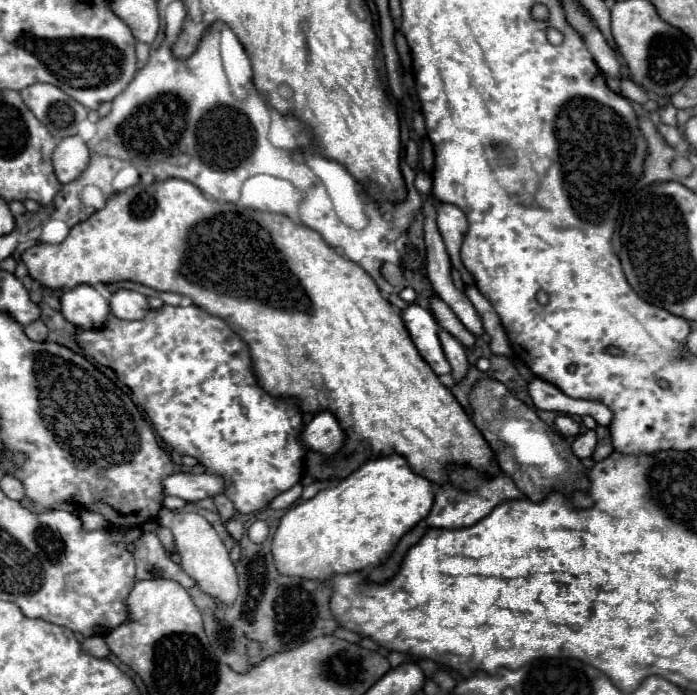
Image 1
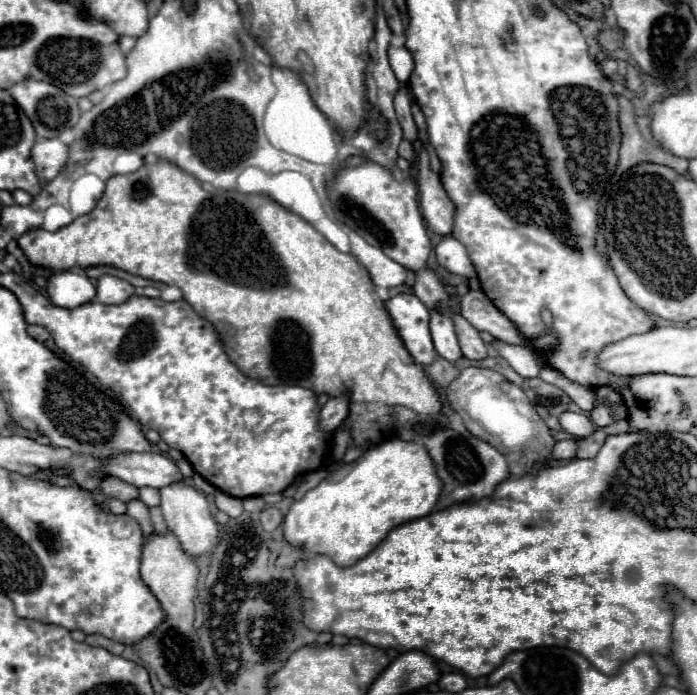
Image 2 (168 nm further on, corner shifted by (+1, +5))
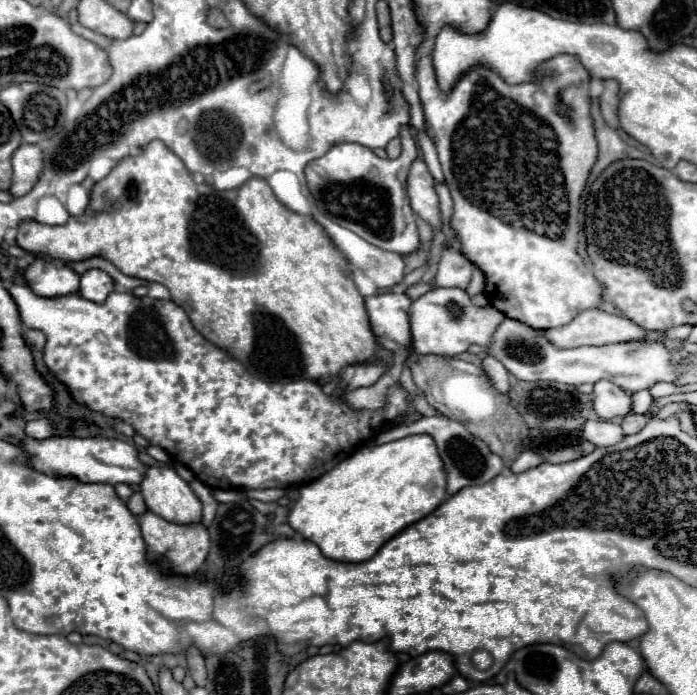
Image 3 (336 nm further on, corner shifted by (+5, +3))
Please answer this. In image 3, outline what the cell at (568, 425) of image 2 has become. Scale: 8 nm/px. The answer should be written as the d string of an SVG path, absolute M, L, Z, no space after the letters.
M589 420L581 432L585 440L593 442L595 446L613 446L625 438L623 428L609 420L595 420L595 422Z

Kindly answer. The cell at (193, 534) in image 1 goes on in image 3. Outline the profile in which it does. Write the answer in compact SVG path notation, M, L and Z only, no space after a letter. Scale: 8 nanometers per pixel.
M149 466L139 490L147 508L157 516L165 516L165 520L177 520L177 524L201 520L199 498L193 494L191 486L169 466Z

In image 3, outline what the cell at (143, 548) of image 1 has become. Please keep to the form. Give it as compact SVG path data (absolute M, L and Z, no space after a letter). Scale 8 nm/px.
M133 492L133 496L127 500L127 506L129 506L129 510L131 510L135 516L141 516L141 512L147 510L141 492Z

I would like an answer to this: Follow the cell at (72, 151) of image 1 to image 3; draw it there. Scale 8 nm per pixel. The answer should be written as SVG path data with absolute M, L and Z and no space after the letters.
M21 144L11 156L11 196L25 196L41 174L41 148L35 144Z

